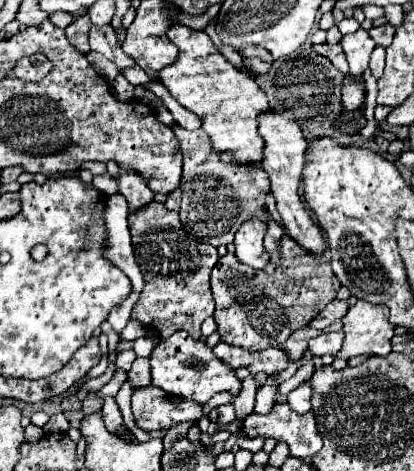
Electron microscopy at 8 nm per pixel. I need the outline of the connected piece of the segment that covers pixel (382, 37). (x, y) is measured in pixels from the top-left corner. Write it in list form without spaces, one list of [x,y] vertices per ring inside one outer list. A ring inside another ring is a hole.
[[[388,22],[382,24],[382,26],[372,26],[370,28],[372,40],[376,44],[380,44],[380,46],[390,46],[392,44],[392,38],[394,38],[394,32],[396,32],[396,28],[392,24],[388,24]]]

